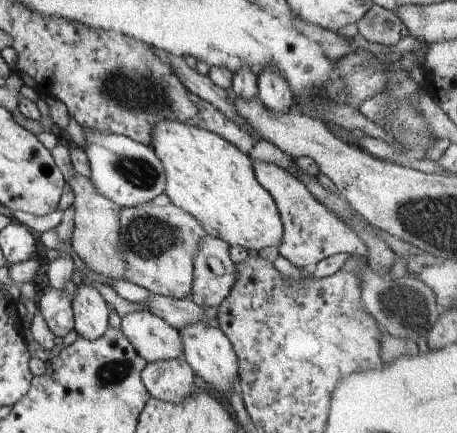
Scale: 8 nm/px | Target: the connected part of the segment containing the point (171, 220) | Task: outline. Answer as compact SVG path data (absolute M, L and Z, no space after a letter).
M153 201L130 208L120 210L120 240L118 248L122 254L122 260L126 261L126 272L124 279L151 293L170 296L175 299L188 298L192 292L192 280L194 270L194 256L198 252L200 240L206 236L204 228L181 208L170 203L167 206L159 207Z

